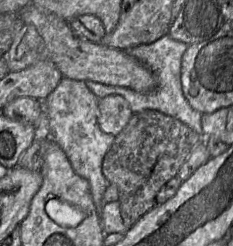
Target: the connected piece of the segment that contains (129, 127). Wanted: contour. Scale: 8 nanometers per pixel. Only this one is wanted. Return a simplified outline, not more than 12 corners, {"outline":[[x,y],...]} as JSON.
{"outline":[[133,113],[102,161],[131,227],[202,134]]}

